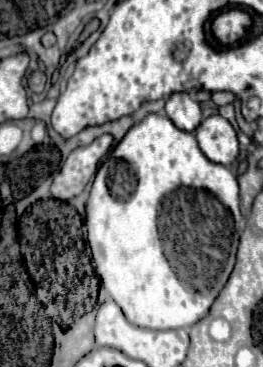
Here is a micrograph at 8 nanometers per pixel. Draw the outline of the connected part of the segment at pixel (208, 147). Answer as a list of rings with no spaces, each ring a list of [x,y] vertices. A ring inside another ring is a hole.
[[[219,114],[203,118],[195,130],[195,138],[199,142],[201,152],[217,164],[229,166],[239,156],[237,132],[229,124],[229,120]]]

